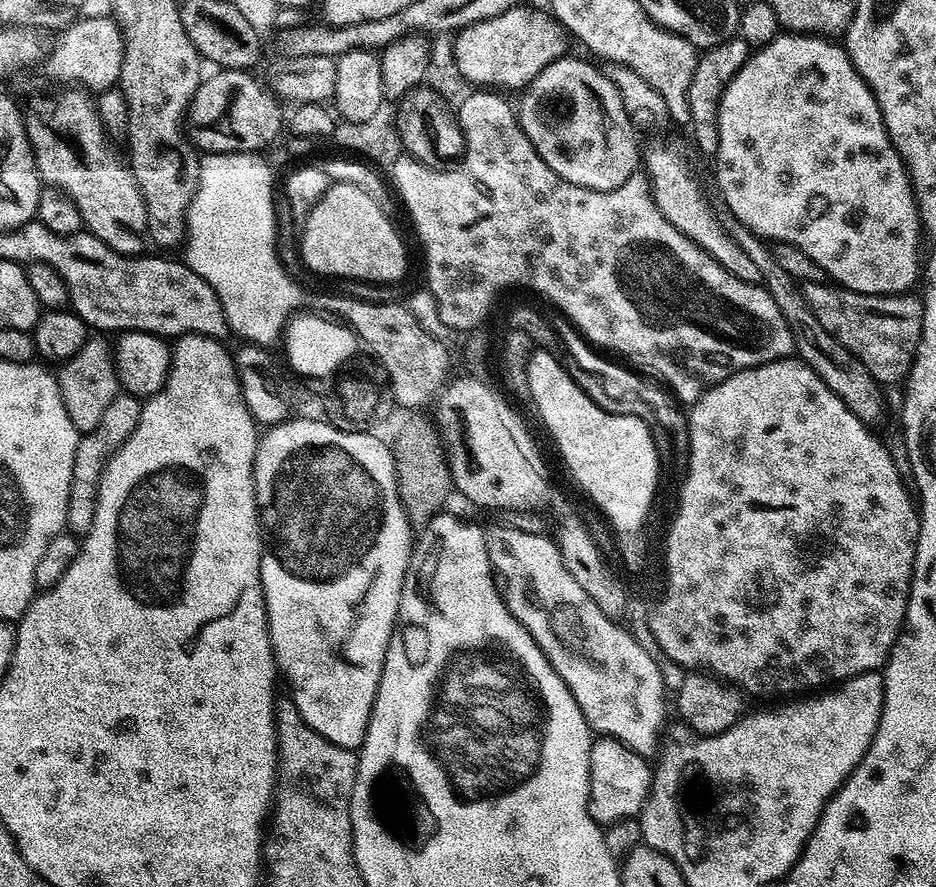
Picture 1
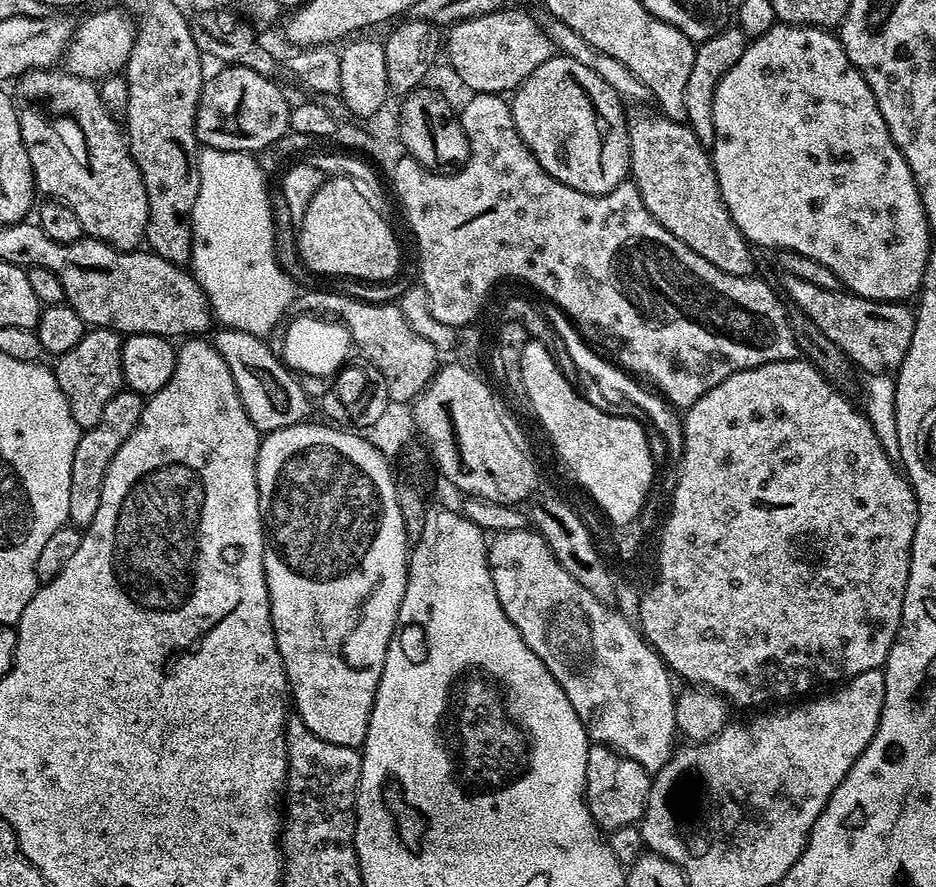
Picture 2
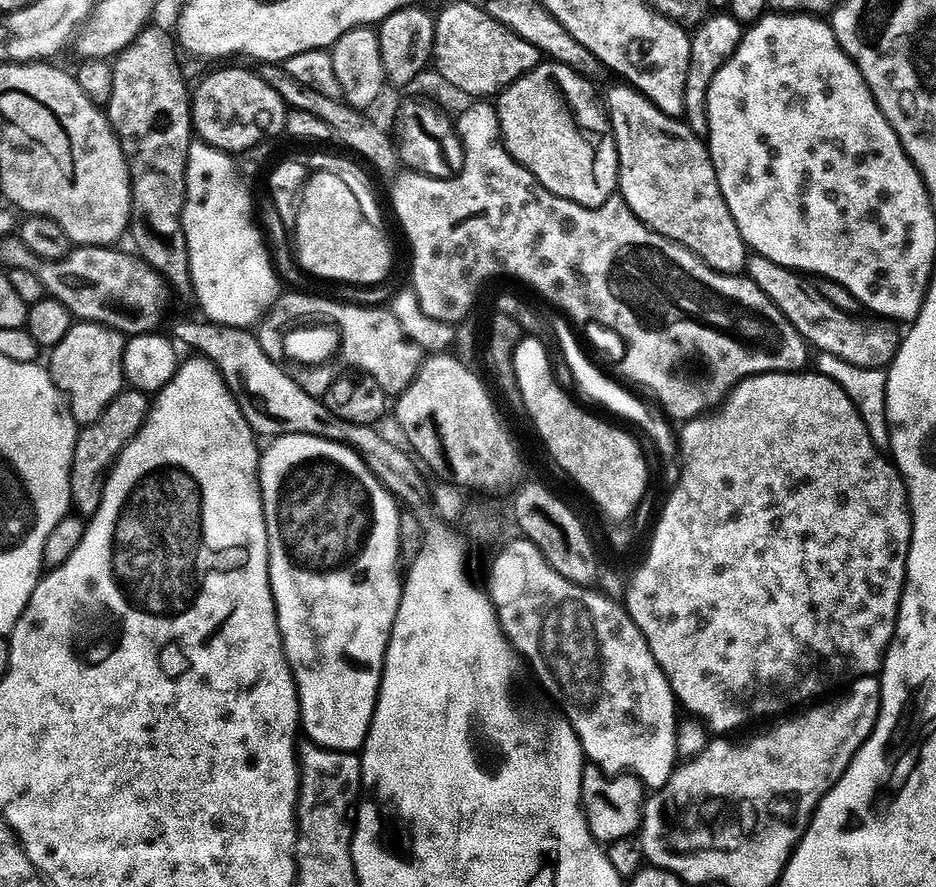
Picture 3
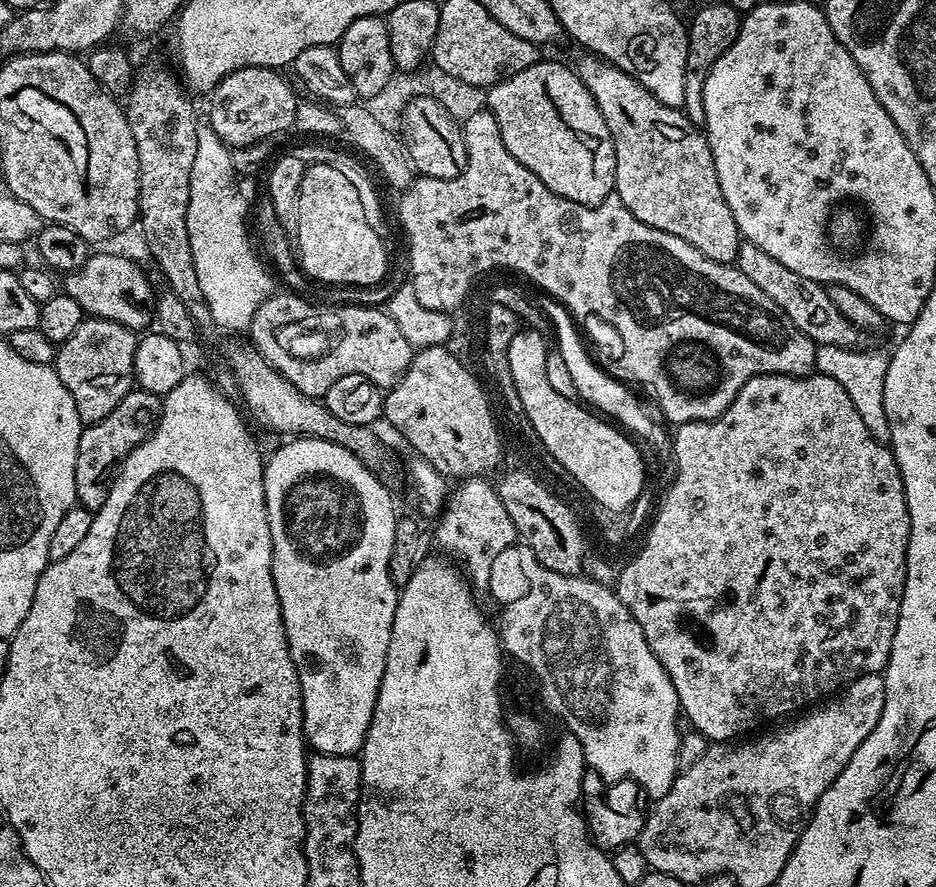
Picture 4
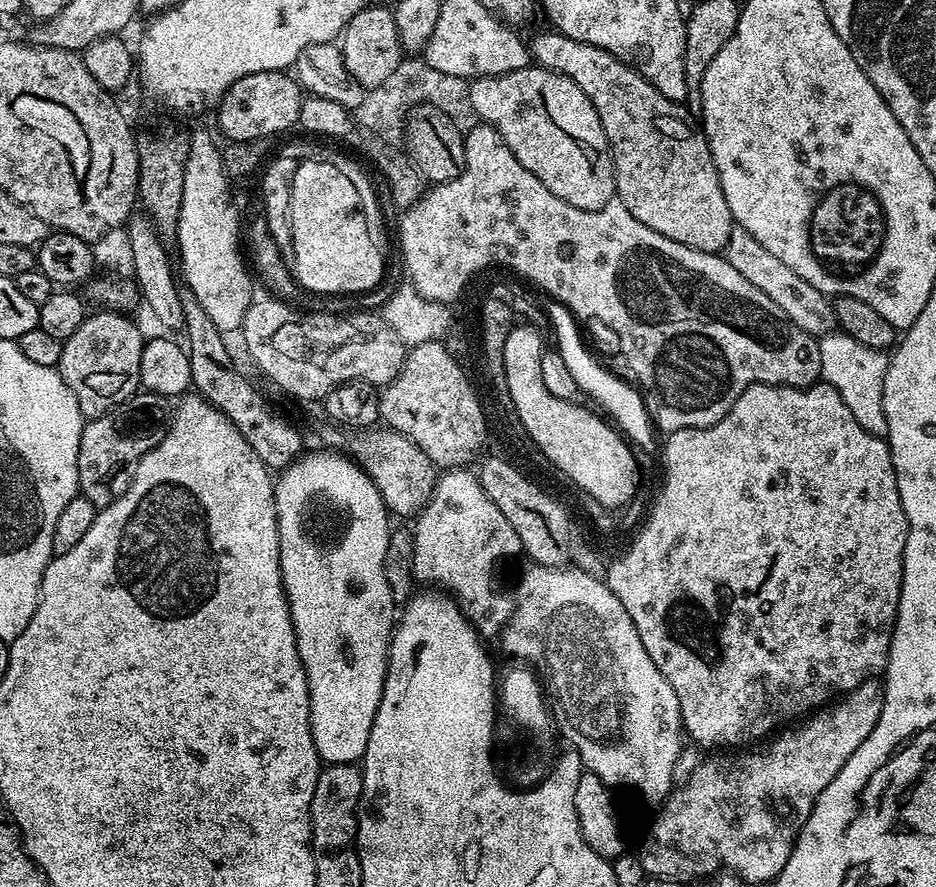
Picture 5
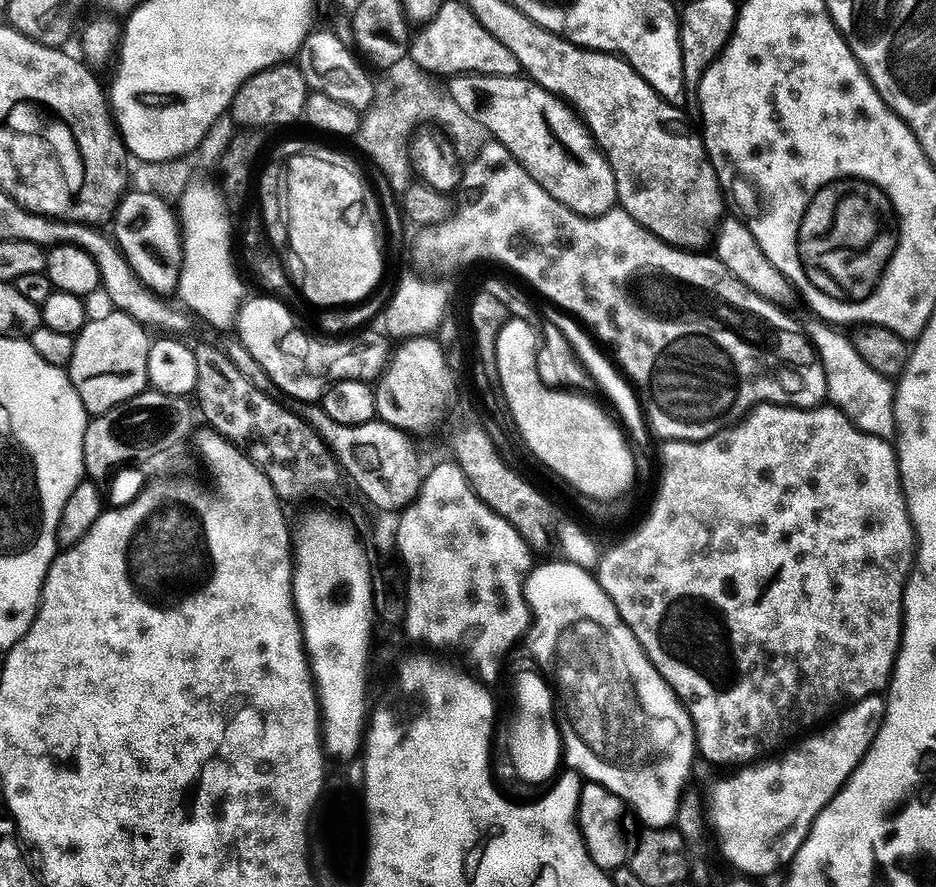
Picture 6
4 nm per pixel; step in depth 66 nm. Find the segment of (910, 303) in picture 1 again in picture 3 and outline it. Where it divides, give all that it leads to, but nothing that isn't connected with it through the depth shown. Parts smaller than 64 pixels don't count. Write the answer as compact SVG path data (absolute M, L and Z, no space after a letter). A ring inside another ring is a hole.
M749 255L746 269L748 279L760 287L765 294L786 314L786 318L800 332L803 340L808 341L813 349L829 352L854 366L863 368L884 368L892 363L896 352L900 349L902 332L892 320L888 318L868 318L863 320L854 316L851 311L844 312L834 302L822 298L818 294L815 283L805 278L801 273L778 266L778 262L770 262L770 258Z

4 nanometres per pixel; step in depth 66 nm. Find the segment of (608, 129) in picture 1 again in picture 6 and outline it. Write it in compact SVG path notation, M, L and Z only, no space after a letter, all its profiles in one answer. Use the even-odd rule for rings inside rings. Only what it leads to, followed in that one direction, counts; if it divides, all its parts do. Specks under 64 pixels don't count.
M465 72L451 77L447 81L447 88L459 109L463 109L463 113L475 121L482 122L489 137L506 146L506 150L510 150L516 161L532 175L534 182L538 182L542 190L550 194L550 198L558 198L562 206L583 216L601 216L617 207L614 170L610 170L608 159L596 145L596 139L567 100L561 100L553 92L538 86L523 74L478 76L475 72Z

